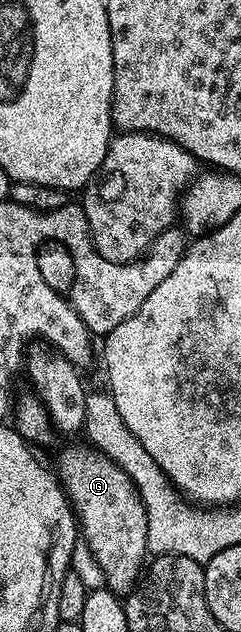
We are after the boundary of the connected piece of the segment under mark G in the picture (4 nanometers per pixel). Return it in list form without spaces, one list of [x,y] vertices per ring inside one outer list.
[[[83,444],[65,448],[57,459],[57,475],[69,502],[72,504],[74,514],[78,518],[78,526],[92,555],[98,561],[102,571],[102,578],[106,590],[118,598],[125,598],[136,586],[137,580],[143,571],[143,566],[148,554],[147,547],[147,515],[142,499],[137,496],[133,482],[117,465],[106,458],[101,452]]]

